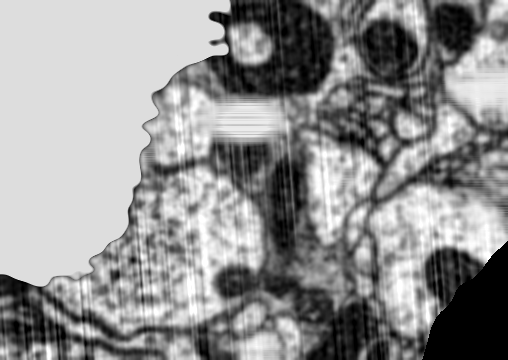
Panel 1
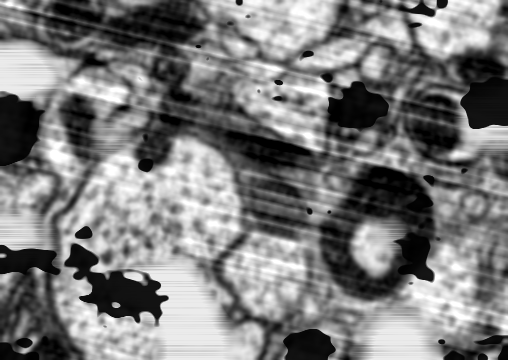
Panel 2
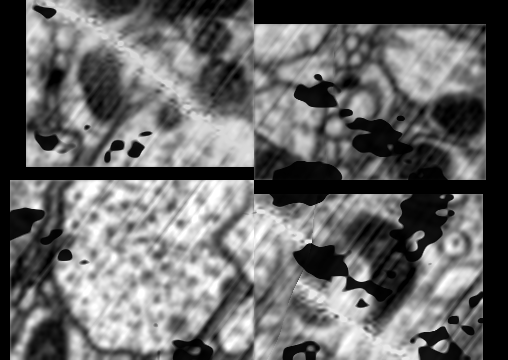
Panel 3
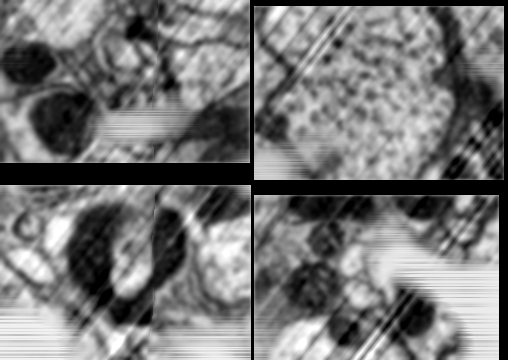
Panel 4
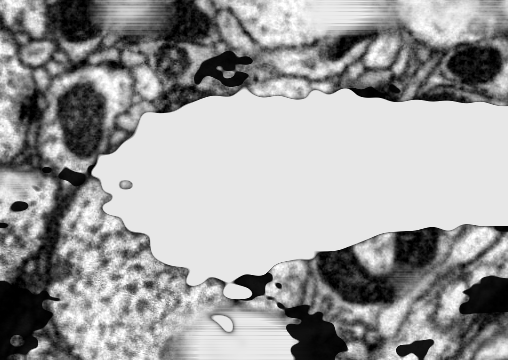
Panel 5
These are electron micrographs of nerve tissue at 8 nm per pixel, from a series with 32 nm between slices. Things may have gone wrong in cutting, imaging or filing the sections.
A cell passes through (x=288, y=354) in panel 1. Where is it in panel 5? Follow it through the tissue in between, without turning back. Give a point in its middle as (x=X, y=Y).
(x=148, y=85)

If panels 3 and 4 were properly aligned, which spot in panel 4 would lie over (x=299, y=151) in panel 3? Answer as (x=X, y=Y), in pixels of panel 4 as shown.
(x=195, y=107)

